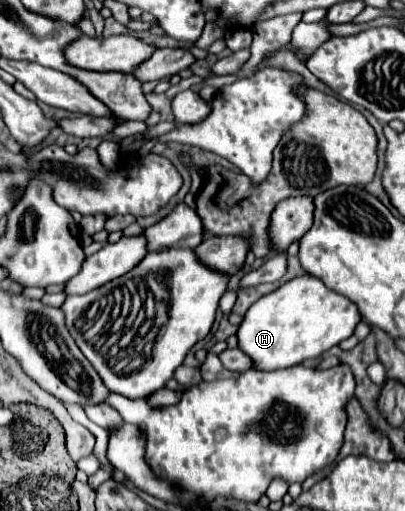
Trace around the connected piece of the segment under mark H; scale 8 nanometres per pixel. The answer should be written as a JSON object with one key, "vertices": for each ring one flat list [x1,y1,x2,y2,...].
{"vertices":[[298,276,248,308,236,332,238,348,252,360,254,370,278,370,322,356,352,336,360,320,356,304,348,298,326,290,316,276]]}

